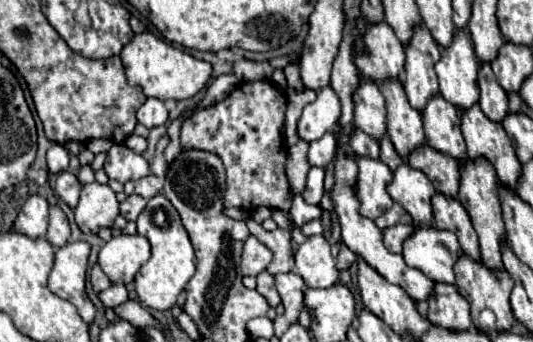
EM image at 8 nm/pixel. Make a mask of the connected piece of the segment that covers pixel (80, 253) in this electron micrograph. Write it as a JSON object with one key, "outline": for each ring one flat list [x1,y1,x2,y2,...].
{"outline":[[67,242,55,252,55,264,49,274,49,290,77,306,79,316,91,326,95,318,95,306,85,292,87,258,91,246,87,242]]}

